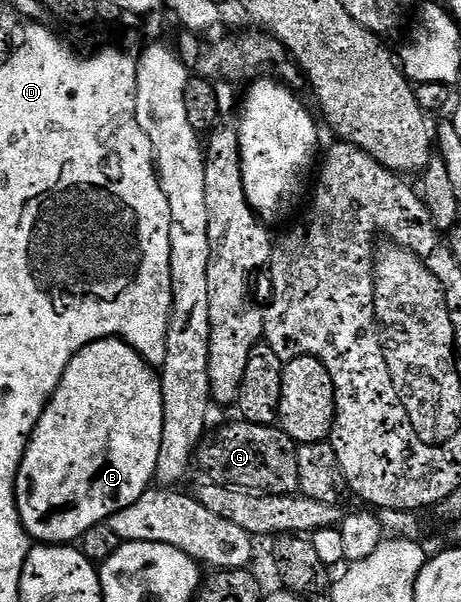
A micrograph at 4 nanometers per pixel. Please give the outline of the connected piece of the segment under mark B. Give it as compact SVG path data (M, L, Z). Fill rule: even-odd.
M103 338L90 345L82 347L70 360L66 372L60 377L60 383L47 408L42 412L38 424L32 429L32 436L28 440L28 447L24 450L22 464L18 468L16 477L16 507L18 516L24 525L24 531L29 539L40 544L72 544L75 543L90 528L107 523L114 512L122 508L130 508L138 496L145 494L153 485L158 468L158 448L162 448L162 420L164 419L164 405L162 404L162 388L160 374L149 363L145 362L133 346L127 346L119 338Z

